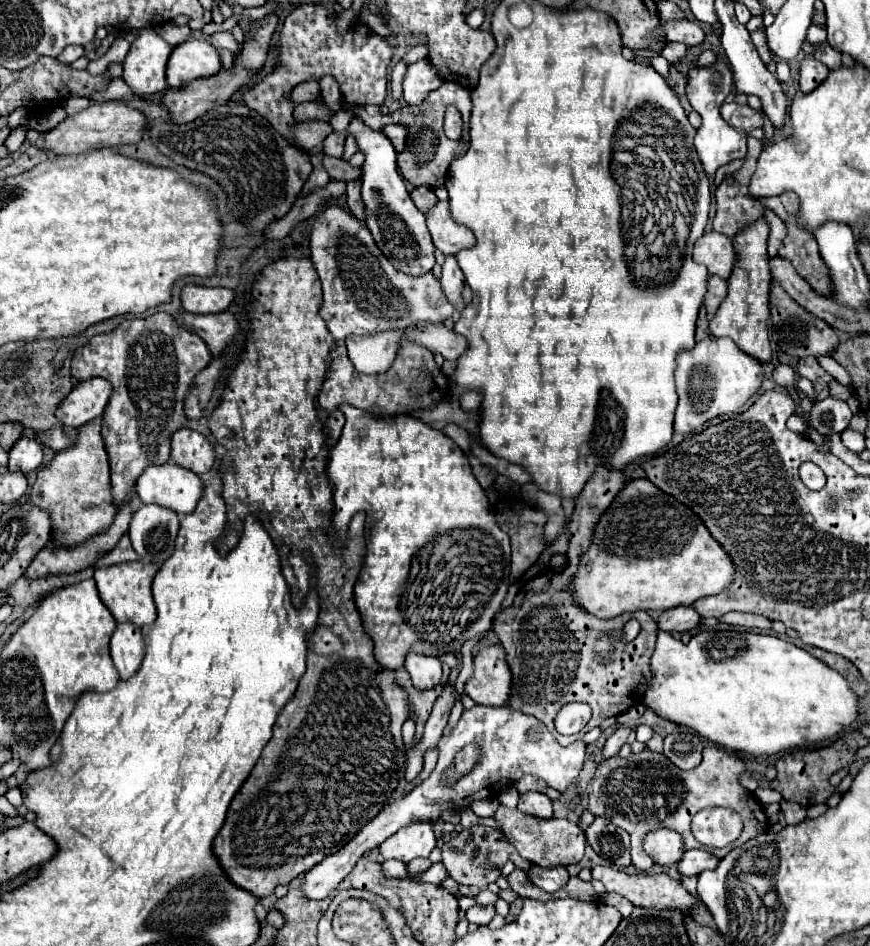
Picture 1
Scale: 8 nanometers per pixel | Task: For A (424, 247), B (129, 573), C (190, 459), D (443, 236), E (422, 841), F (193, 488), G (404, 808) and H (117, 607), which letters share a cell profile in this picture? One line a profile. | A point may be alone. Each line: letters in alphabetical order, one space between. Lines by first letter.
A
B H
C
D
E
F
G

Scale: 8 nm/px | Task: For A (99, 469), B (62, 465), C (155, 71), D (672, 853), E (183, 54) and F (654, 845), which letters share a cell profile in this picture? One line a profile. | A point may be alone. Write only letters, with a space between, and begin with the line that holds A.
A B
C
D F
E

